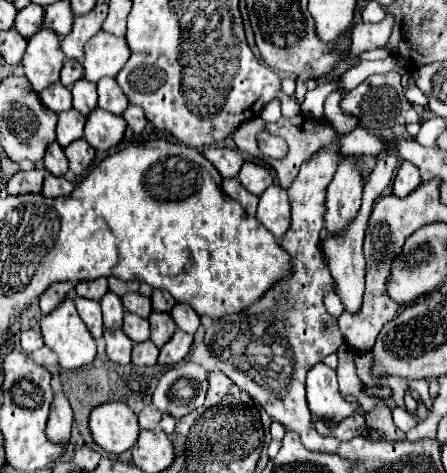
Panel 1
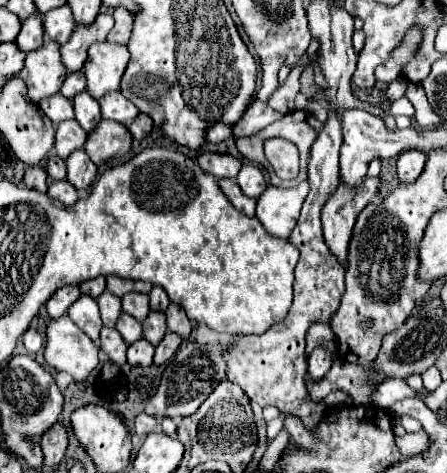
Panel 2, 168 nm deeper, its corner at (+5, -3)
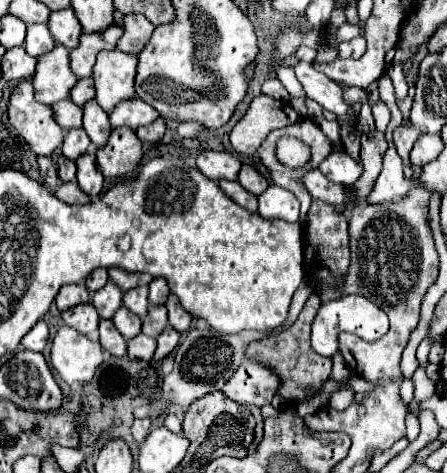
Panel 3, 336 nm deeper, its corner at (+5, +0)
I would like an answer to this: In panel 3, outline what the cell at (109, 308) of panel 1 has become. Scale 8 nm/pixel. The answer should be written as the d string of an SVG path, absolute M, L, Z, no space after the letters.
M109 280L99 292L93 294L93 306L97 308L101 318L113 318L117 308L121 306L123 292Z

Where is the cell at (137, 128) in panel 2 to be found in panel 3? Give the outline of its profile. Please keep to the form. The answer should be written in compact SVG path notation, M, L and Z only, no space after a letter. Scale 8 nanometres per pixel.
M157 118L155 122L147 124L147 126L141 126L135 130L135 134L145 140L145 142L159 142L165 134L165 120L163 118Z

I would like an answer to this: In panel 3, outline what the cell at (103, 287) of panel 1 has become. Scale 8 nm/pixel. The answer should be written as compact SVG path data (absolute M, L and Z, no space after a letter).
M99 268L99 270L95 270L95 272L91 272L89 276L87 276L87 280L85 280L85 286L87 286L87 290L89 292L97 292L97 290L101 290L105 284L107 284L107 270L103 270L103 268Z

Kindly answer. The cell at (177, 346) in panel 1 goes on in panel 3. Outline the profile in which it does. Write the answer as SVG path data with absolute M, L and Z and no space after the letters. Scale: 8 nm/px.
M167 326L165 328L165 332L161 332L161 336L157 338L157 352L155 352L155 356L153 356L153 360L163 360L167 354L171 354L173 350L175 350L175 346L177 346L177 342L179 342L179 332L175 330L175 328L171 328L171 326Z

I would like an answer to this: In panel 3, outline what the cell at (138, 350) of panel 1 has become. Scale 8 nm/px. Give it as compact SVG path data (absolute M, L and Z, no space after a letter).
M139 334L139 336L135 336L127 342L127 356L131 360L151 362L153 354L155 354L155 348L157 348L157 342L153 338L149 338L145 334Z

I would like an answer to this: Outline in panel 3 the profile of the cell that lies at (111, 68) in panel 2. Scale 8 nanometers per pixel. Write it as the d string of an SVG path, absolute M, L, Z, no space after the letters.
M117 48L99 52L93 66L93 80L95 100L105 112L111 112L111 106L115 106L117 102L135 96L135 64L135 54L127 54Z

